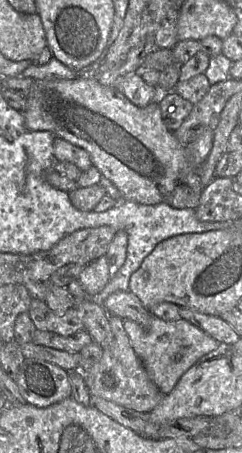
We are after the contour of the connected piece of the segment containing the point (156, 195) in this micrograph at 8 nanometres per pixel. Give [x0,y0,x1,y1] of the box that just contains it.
[23,74,198,205]

